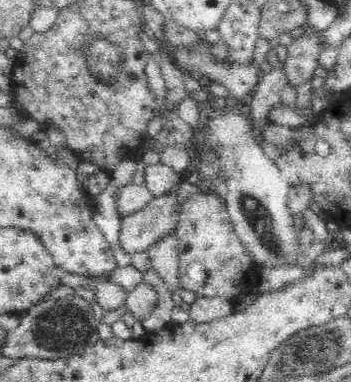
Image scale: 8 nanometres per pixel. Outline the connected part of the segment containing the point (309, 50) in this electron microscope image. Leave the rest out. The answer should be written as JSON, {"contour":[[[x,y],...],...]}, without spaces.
{"contour":[[[312,27],[307,34],[292,41],[284,64],[289,87],[303,87],[314,77],[321,50],[317,31]]]}

